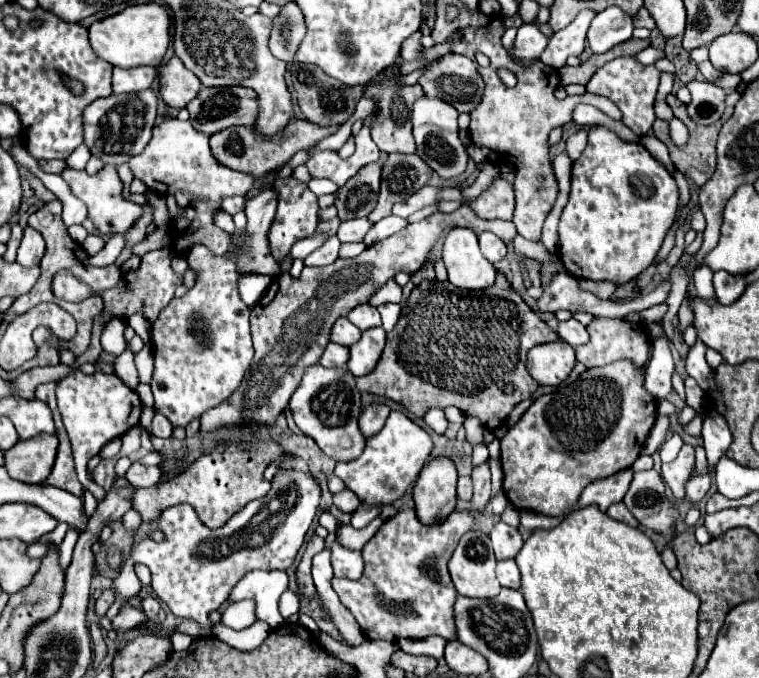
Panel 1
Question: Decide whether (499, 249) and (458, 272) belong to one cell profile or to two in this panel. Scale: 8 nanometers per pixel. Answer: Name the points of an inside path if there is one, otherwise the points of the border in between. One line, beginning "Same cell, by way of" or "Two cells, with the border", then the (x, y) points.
Two cells, with the border (478, 236), (478, 242), (481, 253), (493, 264)

